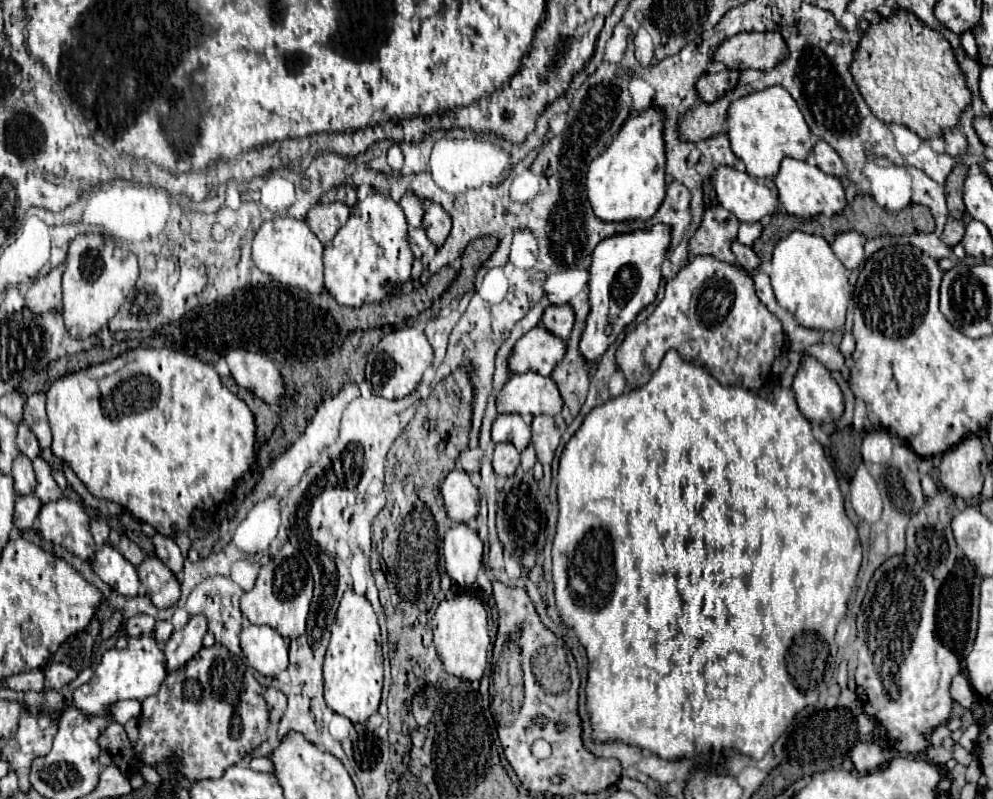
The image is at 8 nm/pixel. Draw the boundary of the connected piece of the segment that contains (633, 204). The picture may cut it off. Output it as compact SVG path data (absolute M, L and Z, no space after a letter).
M647 106L635 118L627 120L611 146L591 162L587 172L587 198L601 222L633 222L641 220L647 222L661 206L665 198L665 146L663 146L663 116L657 108Z

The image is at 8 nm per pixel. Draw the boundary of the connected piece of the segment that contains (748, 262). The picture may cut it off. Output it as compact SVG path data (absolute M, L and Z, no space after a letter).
M735 242L735 244L731 246L731 250L733 250L733 254L737 256L737 264L739 264L741 268L745 268L747 272L755 272L755 270L759 268L761 260L759 260L759 256L751 250L751 246L743 246L743 244Z

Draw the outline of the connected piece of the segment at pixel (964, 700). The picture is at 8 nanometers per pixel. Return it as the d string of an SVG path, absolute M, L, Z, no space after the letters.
M957 674L957 676L953 678L949 692L951 692L951 698L953 698L957 704L961 704L963 708L971 708L975 694L973 694L973 688L969 686L969 680L967 680L963 674Z

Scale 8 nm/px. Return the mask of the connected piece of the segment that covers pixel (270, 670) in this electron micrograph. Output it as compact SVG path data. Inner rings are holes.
M245 626L241 648L249 664L263 676L277 676L289 666L289 648L283 636L271 626Z

